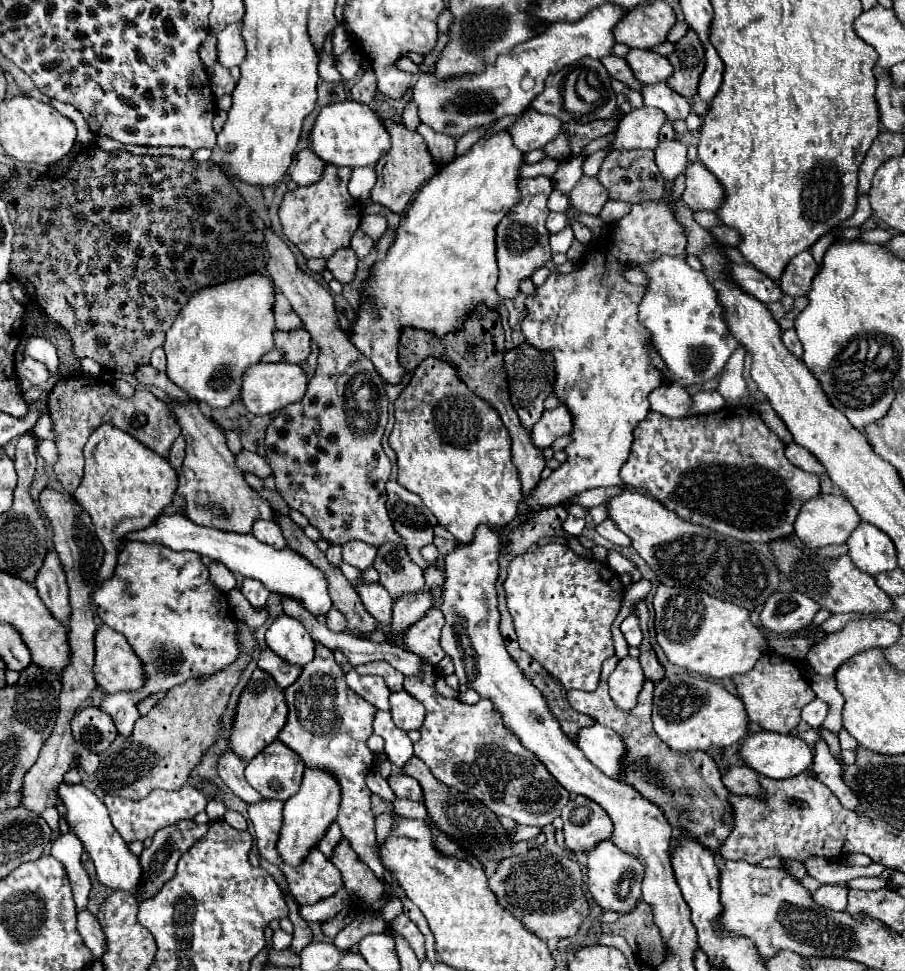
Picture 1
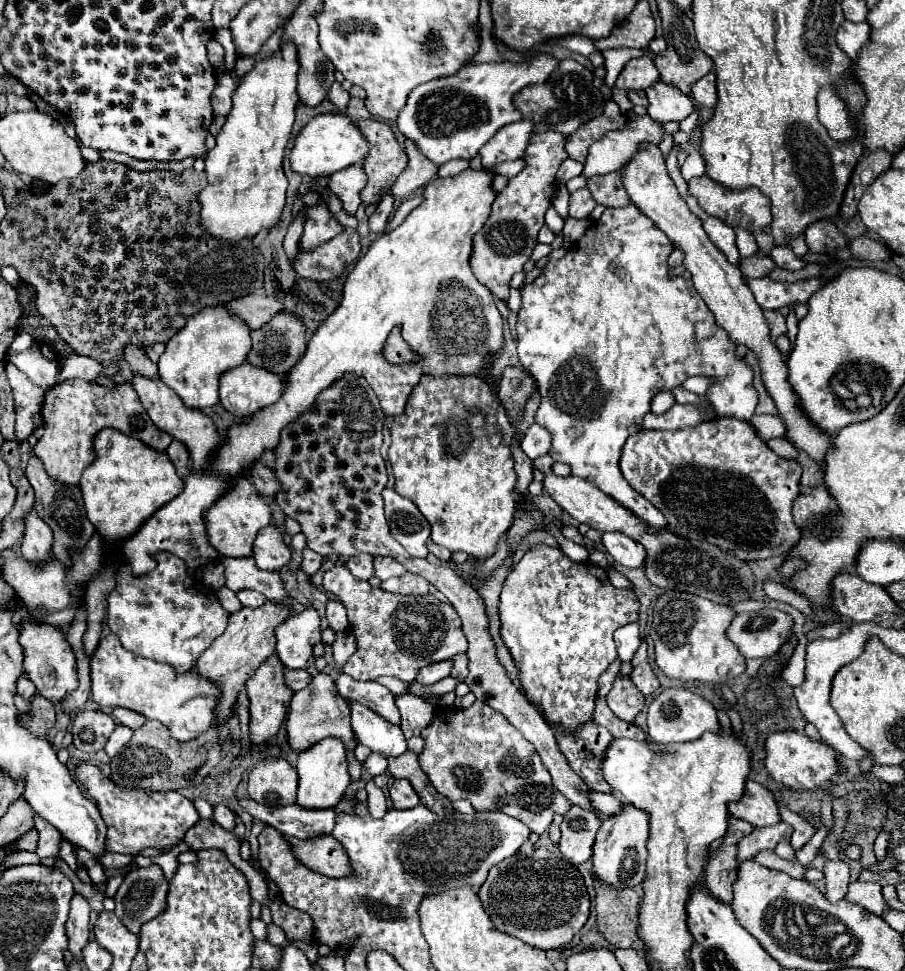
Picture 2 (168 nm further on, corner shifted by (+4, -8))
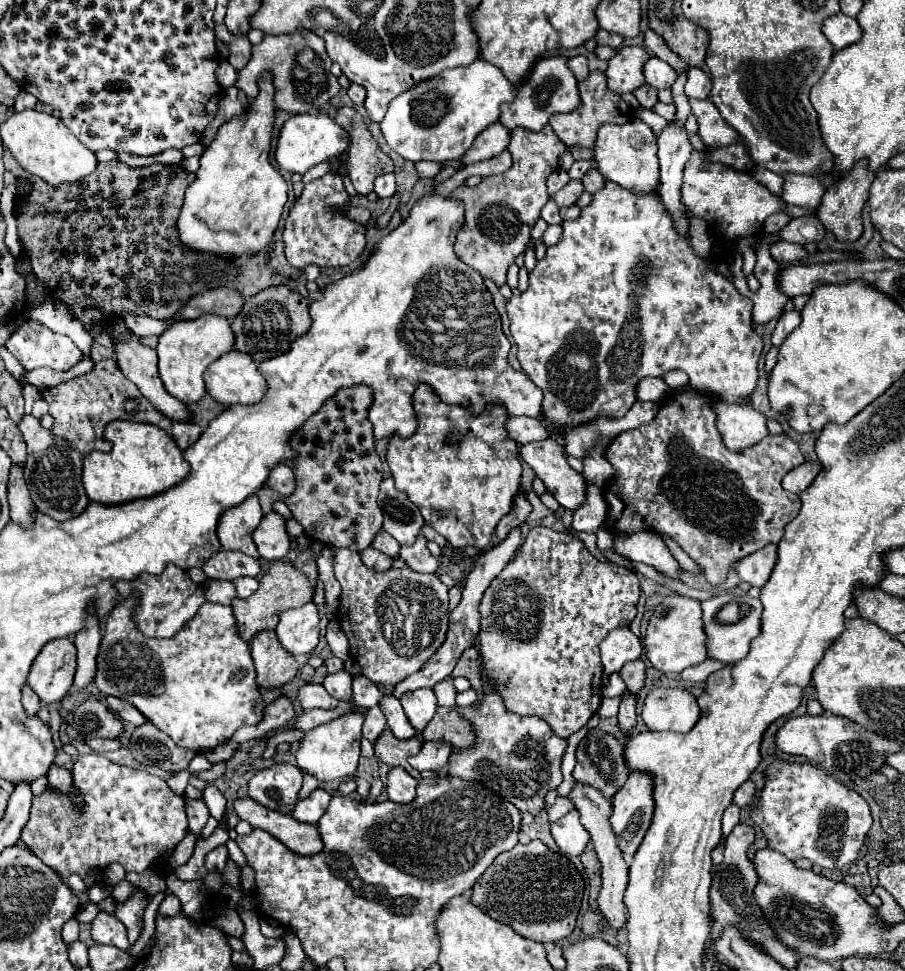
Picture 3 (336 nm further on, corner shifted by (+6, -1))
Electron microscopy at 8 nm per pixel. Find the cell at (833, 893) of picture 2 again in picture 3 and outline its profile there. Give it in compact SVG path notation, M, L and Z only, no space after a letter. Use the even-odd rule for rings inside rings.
M774 762L768 766L766 784L764 784L758 804L754 806L752 820L762 828L768 840L768 846L772 850L788 856L790 860L808 858L826 870L842 870L848 864L852 864L858 858L864 836L872 826L868 802L858 792L836 782L834 778L830 778L824 770L816 766L786 764L786 762Z

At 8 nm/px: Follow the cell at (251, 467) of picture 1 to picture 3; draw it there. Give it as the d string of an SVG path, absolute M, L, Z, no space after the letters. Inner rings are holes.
M278 464L272 468L270 476L268 476L268 482L266 482L272 490L276 490L282 498L288 496L292 490L294 490L294 472L290 466L286 464Z

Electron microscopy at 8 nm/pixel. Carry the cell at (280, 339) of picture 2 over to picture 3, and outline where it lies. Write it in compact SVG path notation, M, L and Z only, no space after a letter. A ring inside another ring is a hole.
M286 286L268 288L248 298L242 308L242 314L238 314L232 320L232 330L236 336L236 350L250 354L256 364L288 352L292 340L306 334L308 328L310 328L308 302Z

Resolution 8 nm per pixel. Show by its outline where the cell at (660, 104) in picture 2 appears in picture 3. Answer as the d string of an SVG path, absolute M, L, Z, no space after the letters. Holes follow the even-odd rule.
M652 56L644 66L644 78L646 78L648 86L652 86L656 90L664 90L664 88L672 88L674 80L676 80L676 72L672 70L670 64Z

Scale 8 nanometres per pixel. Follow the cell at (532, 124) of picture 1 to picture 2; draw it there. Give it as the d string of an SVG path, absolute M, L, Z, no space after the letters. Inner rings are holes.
M516 121L504 129L500 129L482 149L482 167L490 169L498 163L520 159L524 155L524 149L528 147L532 135L532 123L528 121Z

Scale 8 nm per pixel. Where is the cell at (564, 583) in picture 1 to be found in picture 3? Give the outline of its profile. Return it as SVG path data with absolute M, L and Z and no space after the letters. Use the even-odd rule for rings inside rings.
M546 526L532 528L512 562L492 580L480 602L482 626L478 650L484 676L506 684L504 688L496 688L502 694L506 708L522 716L538 716L548 722L556 736L564 740L570 738L588 724L602 702L600 642L612 628L632 622L638 598L640 580L634 570L600 562L576 536L554 532Z

